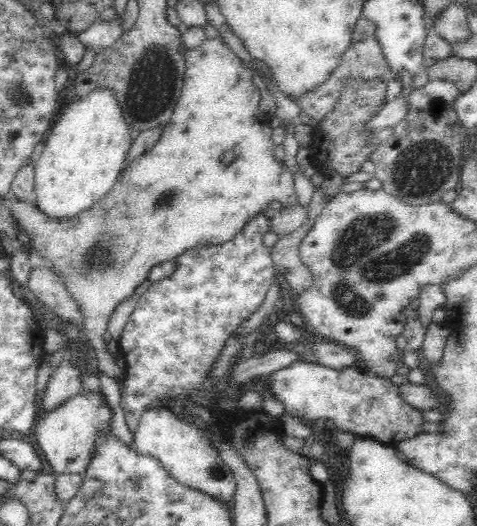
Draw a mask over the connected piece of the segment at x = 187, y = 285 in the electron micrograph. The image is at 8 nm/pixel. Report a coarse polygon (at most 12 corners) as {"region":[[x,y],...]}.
{"region":[[265,210],[188,250],[119,338],[136,432],[206,375],[277,277]]}

